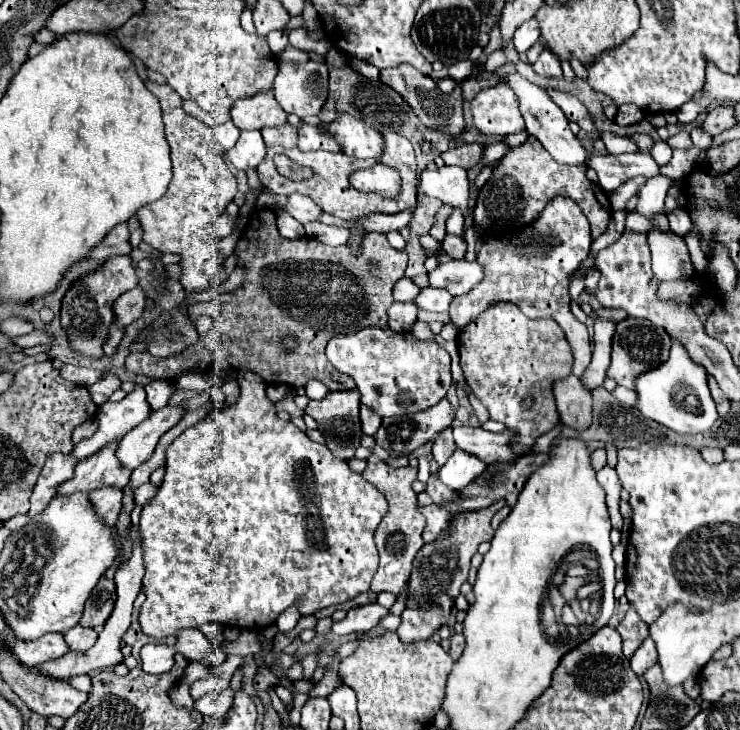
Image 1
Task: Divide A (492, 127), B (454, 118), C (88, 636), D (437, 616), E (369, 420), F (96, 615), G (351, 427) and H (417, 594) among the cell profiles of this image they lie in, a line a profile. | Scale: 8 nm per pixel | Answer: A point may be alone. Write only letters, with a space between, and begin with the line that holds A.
A
B
C
D H
E
F
G

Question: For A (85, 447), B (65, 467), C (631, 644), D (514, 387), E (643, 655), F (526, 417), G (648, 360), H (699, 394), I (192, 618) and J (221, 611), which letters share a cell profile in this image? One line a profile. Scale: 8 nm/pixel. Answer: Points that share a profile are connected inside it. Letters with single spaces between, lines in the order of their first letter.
A
B
C
D F
E
G
H
I J

